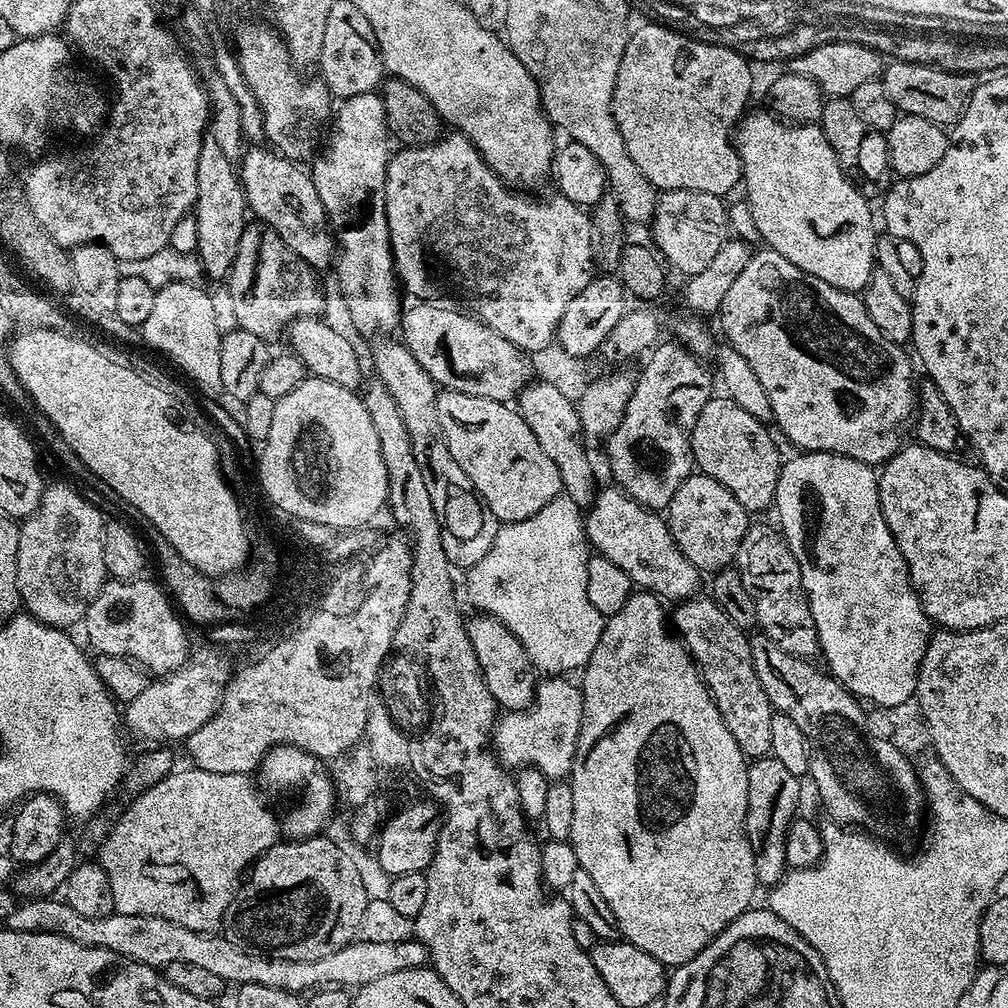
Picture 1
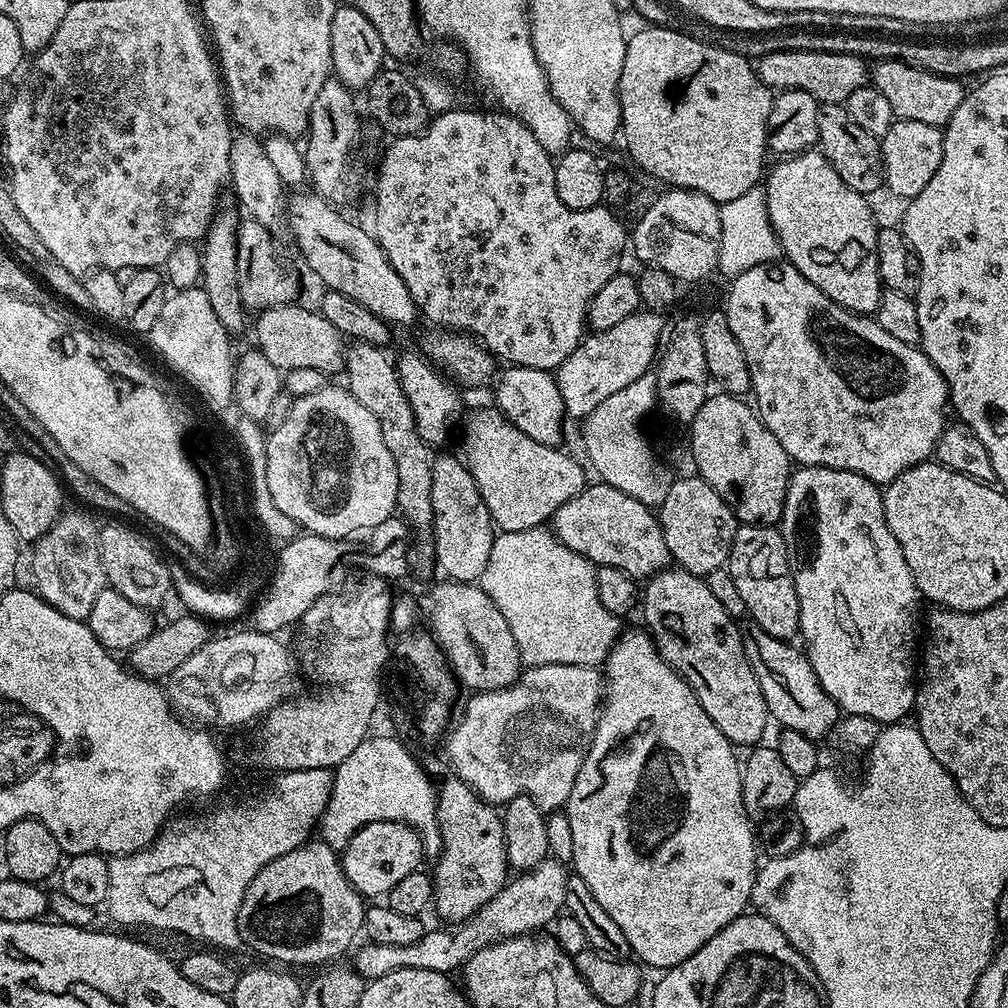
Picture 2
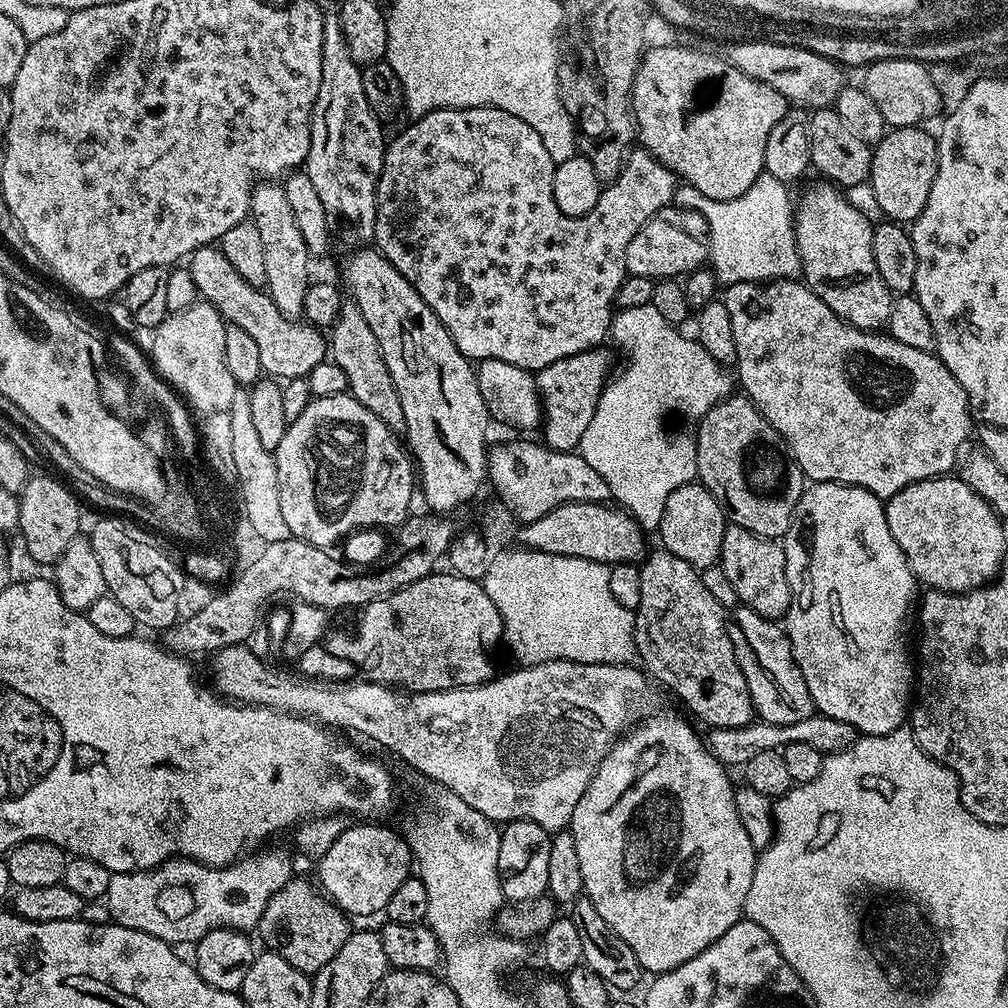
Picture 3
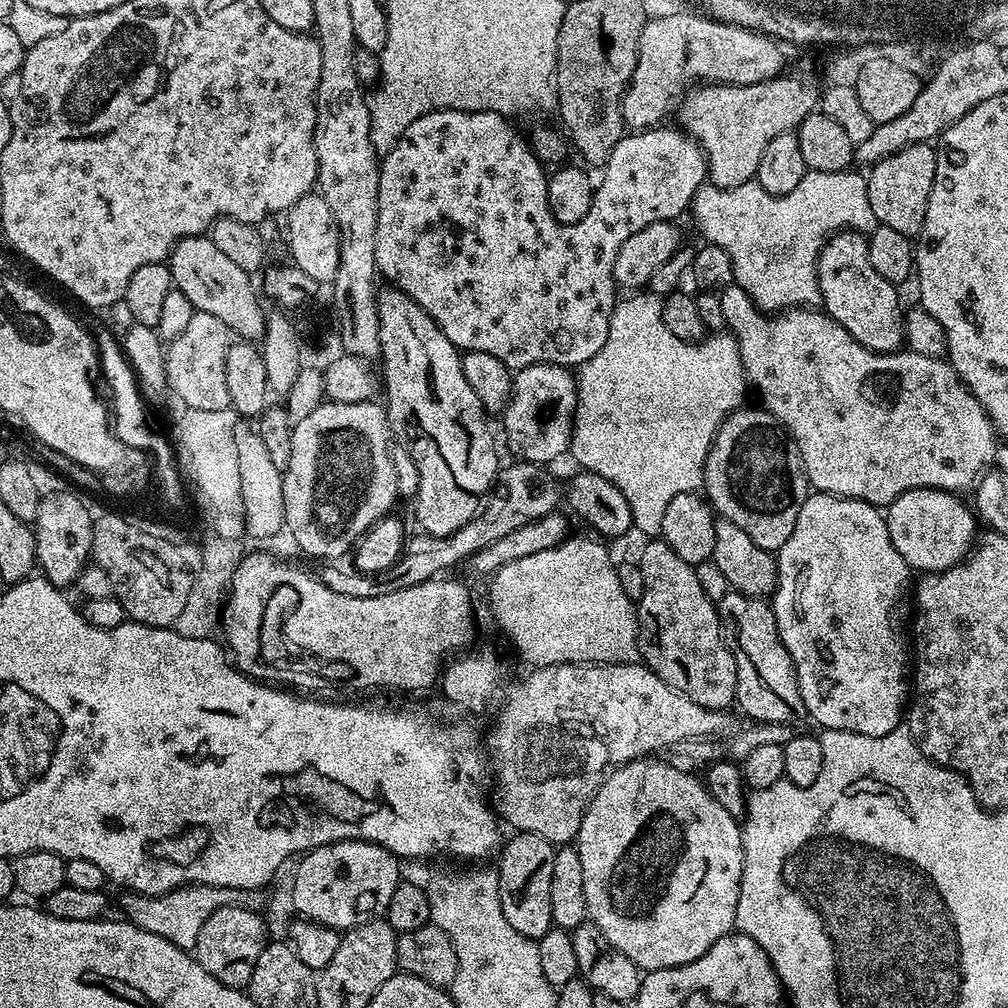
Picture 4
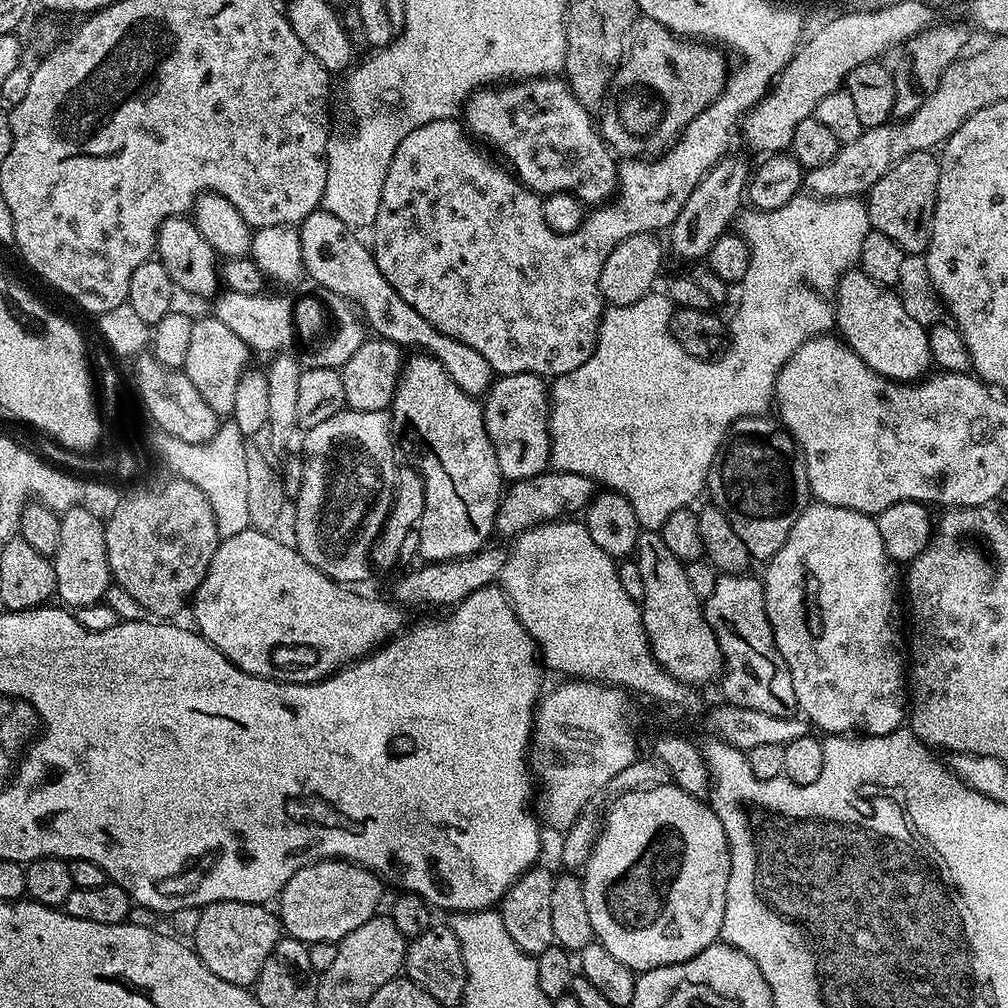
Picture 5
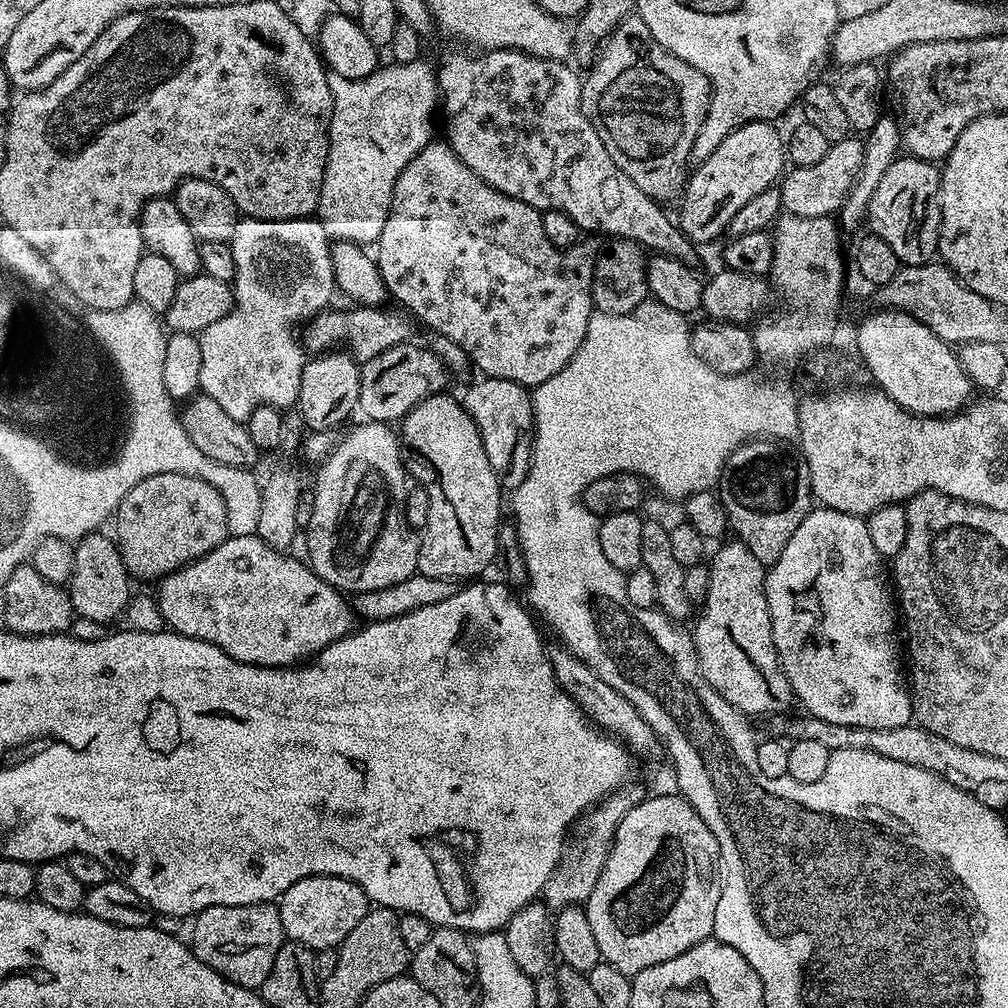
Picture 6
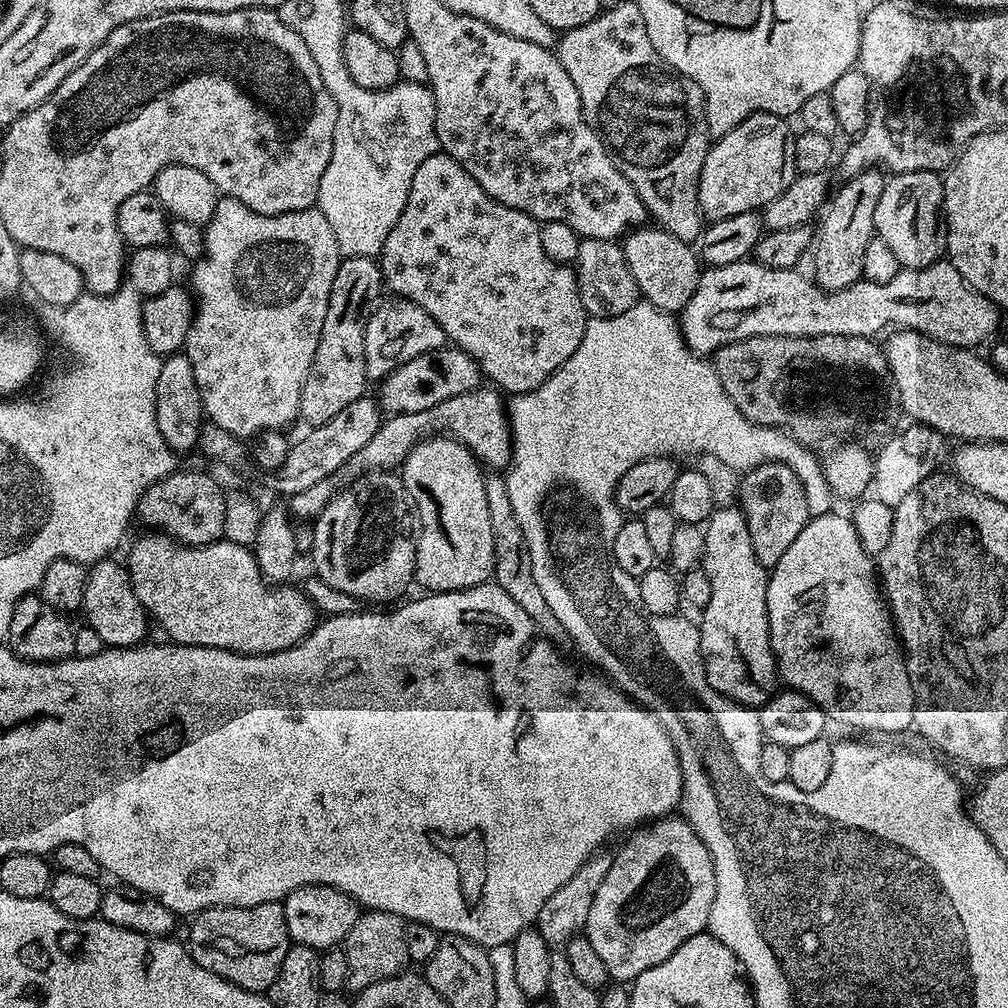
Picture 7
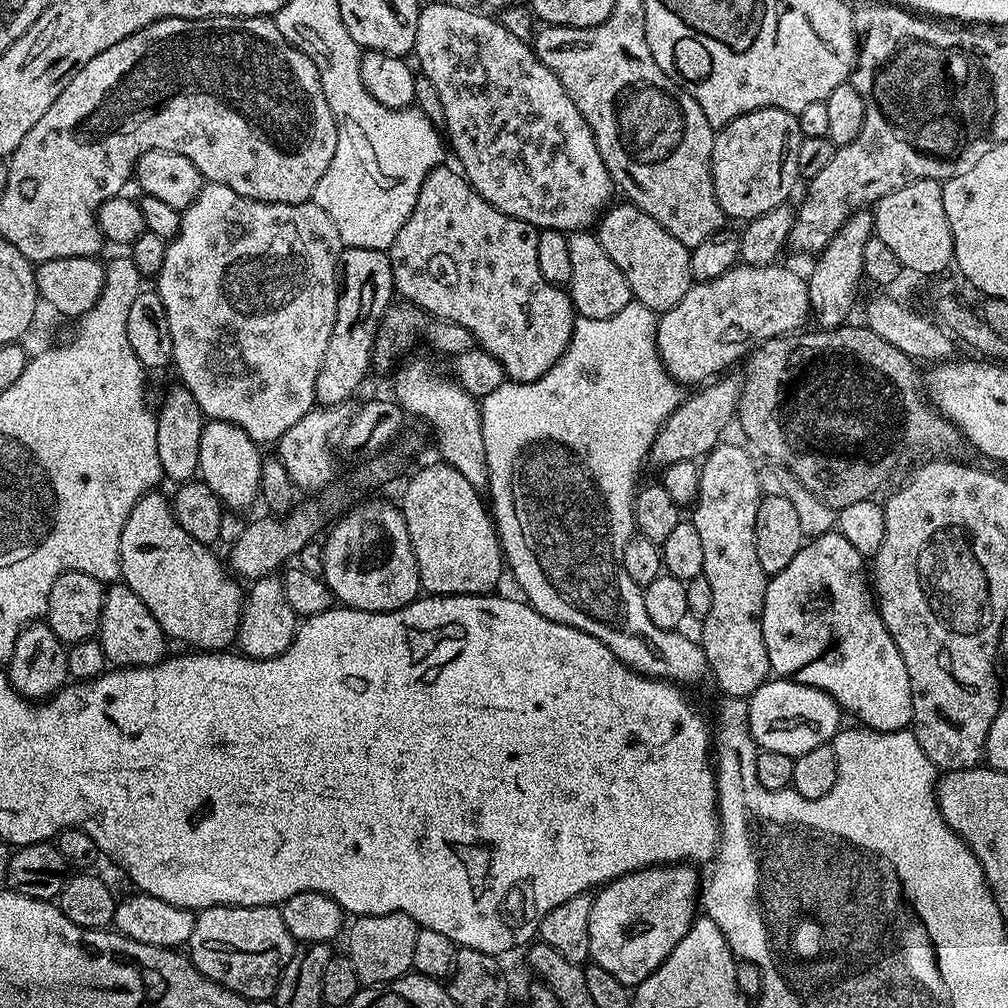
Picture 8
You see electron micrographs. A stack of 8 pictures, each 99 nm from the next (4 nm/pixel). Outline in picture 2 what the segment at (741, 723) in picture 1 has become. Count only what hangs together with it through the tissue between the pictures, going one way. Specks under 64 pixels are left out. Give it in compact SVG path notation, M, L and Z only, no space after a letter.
M669 566L663 572L656 573L647 581L648 585L643 585L642 588L642 612L644 608L644 620L646 631L651 636L652 641L656 643L656 649L660 652L660 657L667 662L675 672L679 672L683 676L689 686L694 690L694 694L698 698L698 702L702 702L702 710L706 710L706 714L710 714L710 718L714 722L714 726L718 726L718 730L722 730L722 734L734 746L741 746L740 744L748 744L747 746L756 746L761 743L760 740L764 736L764 731L770 725L770 717L768 714L768 707L766 706L766 698L762 694L762 686L758 686L758 678L754 674L754 670L750 666L750 662L746 658L746 650L744 649L744 638L741 629L738 627L737 621L730 614L726 614L726 610L722 610L721 604L718 603L718 598L714 598L713 592L710 591L707 579L703 576L695 576L689 572L685 572L679 566Z

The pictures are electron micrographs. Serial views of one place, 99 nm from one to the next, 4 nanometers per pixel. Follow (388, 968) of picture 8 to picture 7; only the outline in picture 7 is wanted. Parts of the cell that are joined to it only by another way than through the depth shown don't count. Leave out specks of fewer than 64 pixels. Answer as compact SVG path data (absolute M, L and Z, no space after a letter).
M375 910L361 911L358 922L354 922L354 930L342 945L348 963L349 993L355 994L376 984L379 980L388 980L392 976L399 976L409 967L410 961L406 954L405 921L398 914L378 912Z

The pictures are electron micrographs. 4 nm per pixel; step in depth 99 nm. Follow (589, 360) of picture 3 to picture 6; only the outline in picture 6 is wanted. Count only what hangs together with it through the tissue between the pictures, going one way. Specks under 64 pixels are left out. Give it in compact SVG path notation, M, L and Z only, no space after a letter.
M480 378L473 388L468 388L462 395L464 409L471 414L478 426L486 458L500 479L501 489L514 490L525 481L526 474L532 465L532 397L529 389L518 382L502 378Z

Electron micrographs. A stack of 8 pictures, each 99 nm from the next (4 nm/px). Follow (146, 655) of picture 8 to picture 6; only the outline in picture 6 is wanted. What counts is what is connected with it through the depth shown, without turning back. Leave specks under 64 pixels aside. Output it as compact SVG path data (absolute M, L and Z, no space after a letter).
M100 530L91 532L75 545L74 574L66 585L66 591L76 616L94 618L94 622L108 626L111 625L111 620L116 620L119 616L121 619L127 613L134 589L115 539L111 535L103 536L104 534Z

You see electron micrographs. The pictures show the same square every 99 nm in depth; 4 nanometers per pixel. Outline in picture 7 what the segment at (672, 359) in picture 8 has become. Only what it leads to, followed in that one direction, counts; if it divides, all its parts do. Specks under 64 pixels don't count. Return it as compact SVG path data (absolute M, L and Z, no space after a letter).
M749 258L747 260L739 260L738 262L730 262L730 266L718 266L713 268L711 266L705 267L700 274L700 281L698 282L698 290L694 290L694 298L690 298L690 302L686 302L683 312L679 313L678 323L680 325L680 332L684 336L684 341L688 344L688 349L697 354L715 354L715 352L722 346L733 344L739 340L746 338L754 338L755 336L821 336L822 334L846 334L847 336L867 336L869 338L875 337L875 332L883 330L887 324L896 324L897 329L911 330L914 332L921 332L923 336L928 336L932 340L941 340L944 344L951 344L954 348L966 348L969 350L975 349L975 344L983 342L987 336L992 336L996 332L996 327L1000 324L1000 316L1002 316L1001 309L997 308L991 300L969 286L962 278L962 274L958 274L958 270L947 259L941 258L935 264L926 266L925 268L901 268L898 274L894 274L894 278L890 278L890 282L879 284L878 282L870 282L863 278L856 280L852 285L846 286L845 289L838 289L836 291L825 291L819 285L813 282L809 277L804 277L800 270L796 268L787 268L786 270L774 270L767 268L761 264L756 263L755 259Z

